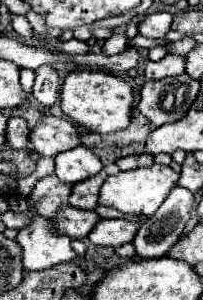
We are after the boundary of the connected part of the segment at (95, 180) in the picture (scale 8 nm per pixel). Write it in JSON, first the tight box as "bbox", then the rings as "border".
{"bbox":[68,169,108,209],"border":[[[104,169],[96,177],[90,177],[88,181],[76,183],[72,187],[68,205],[76,207],[76,209],[96,209],[96,205],[98,205],[98,191],[100,191],[100,187],[102,187],[102,183],[104,183],[106,177],[108,177],[108,173]]]}

